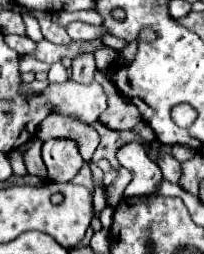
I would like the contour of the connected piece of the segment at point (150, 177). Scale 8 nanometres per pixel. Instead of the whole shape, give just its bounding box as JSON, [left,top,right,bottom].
[117,141,165,197]

